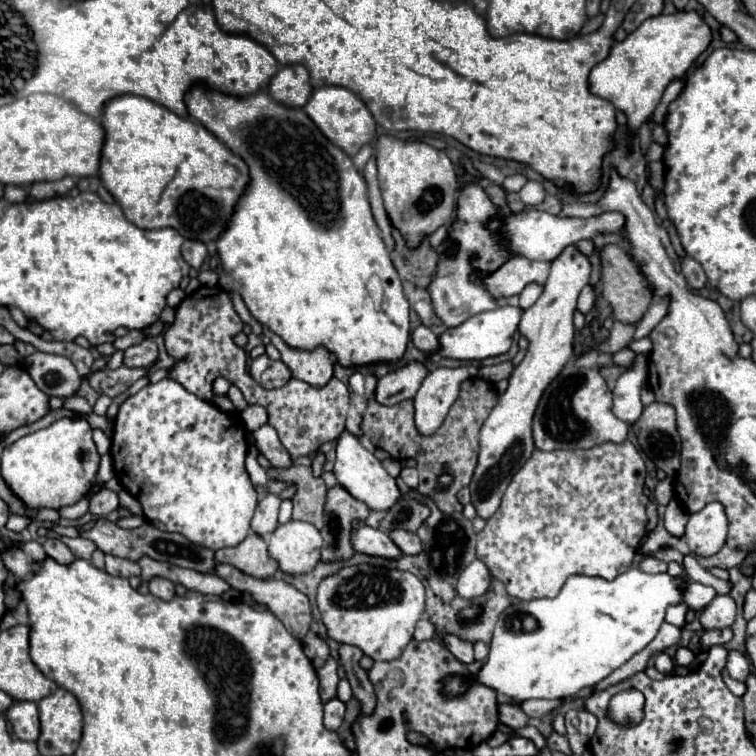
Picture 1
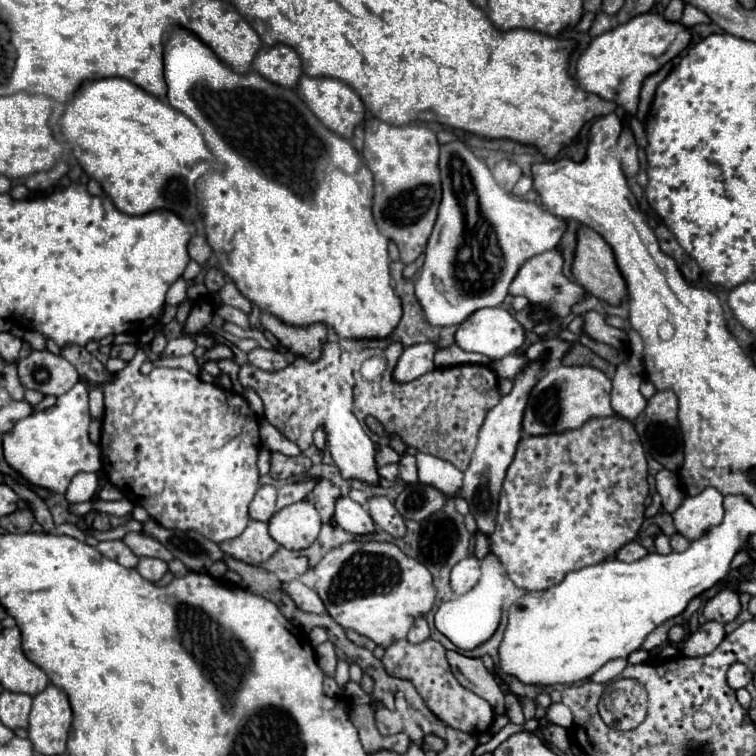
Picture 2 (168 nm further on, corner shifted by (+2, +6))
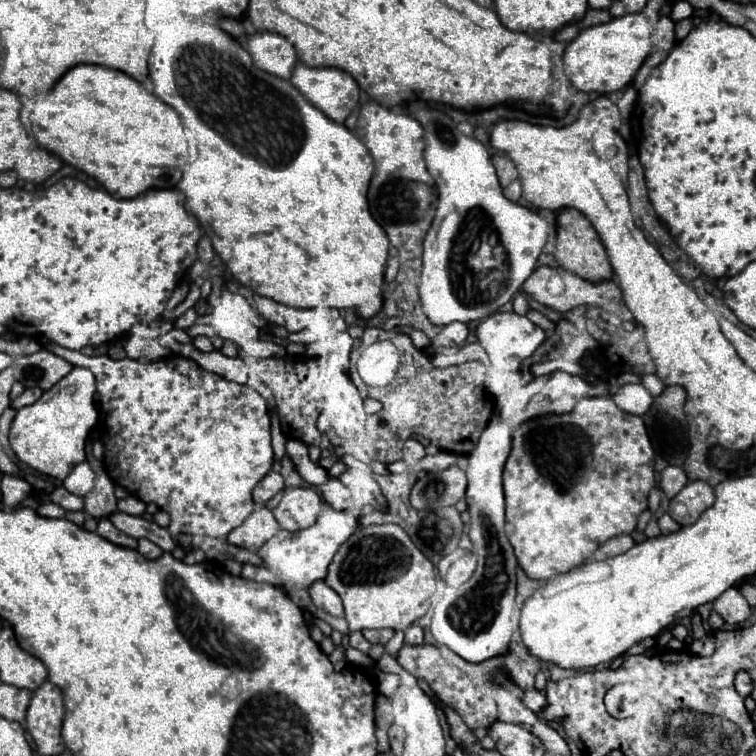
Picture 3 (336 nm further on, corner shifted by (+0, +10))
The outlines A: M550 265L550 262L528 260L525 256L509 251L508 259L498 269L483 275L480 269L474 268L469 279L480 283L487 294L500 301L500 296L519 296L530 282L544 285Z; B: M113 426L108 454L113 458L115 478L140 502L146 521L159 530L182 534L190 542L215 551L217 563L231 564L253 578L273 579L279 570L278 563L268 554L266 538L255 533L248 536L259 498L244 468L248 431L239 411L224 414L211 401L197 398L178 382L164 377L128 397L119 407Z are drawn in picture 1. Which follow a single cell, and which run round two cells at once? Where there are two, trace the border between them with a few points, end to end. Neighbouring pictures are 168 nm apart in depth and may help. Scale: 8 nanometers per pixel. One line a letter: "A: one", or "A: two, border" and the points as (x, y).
A: one
B: two, border (247, 536), (236, 545), (222, 547), (215, 551)

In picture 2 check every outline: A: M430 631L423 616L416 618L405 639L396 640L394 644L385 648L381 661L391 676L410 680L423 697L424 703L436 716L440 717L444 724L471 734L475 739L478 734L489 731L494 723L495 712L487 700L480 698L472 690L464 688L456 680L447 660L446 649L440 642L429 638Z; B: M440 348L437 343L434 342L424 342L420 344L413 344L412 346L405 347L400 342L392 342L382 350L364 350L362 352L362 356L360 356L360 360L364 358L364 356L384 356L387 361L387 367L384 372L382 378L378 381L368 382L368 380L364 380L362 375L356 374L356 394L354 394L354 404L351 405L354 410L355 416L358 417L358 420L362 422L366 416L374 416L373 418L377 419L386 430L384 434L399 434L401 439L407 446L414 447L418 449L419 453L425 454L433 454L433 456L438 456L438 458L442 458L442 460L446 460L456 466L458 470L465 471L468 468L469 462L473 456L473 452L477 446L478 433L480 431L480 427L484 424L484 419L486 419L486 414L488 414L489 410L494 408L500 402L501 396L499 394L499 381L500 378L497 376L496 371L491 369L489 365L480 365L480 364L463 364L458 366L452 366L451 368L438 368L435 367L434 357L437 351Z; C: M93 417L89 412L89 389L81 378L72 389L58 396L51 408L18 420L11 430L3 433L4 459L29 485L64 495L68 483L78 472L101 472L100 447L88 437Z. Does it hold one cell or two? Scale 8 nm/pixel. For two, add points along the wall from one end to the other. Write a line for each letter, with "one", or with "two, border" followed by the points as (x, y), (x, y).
A: two, border (429, 638), (418, 643), (412, 643), (405, 639)
B: two, border (405, 347), (392, 371), (392, 375), (397, 380), (411, 380), (435, 368)
C: one

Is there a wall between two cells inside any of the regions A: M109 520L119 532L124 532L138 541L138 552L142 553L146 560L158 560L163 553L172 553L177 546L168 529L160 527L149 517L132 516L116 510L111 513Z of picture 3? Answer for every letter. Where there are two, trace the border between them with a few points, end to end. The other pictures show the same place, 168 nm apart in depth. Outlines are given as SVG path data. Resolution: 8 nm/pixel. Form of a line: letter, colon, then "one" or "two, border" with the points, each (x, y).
A: two, border (137, 540), (141, 537), (146, 537), (163, 552)

